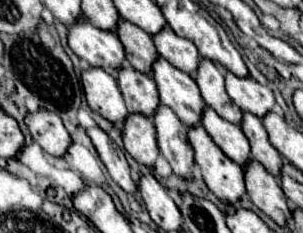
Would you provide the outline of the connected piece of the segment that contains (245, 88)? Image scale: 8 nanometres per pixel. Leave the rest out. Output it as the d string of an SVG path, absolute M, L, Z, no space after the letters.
M225 71L225 87L235 105L239 105L243 111L251 111L257 117L263 117L275 107L273 91L257 83L251 75L237 77L231 71Z

